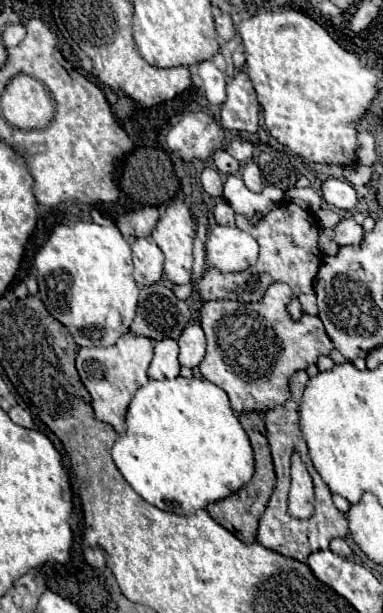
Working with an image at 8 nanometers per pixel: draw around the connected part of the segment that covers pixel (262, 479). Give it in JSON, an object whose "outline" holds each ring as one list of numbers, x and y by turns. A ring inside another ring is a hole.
{"outline":[[244,413,240,415,240,423,246,431,246,435,250,437,252,449,254,449,254,459,256,459,256,471,252,481,242,487,238,493,220,499,216,503,210,503,206,507,206,511,212,515,212,519,216,519,222,527,226,527,228,531,232,531,240,541,244,543,254,543,256,541,256,531,258,531,258,521,260,515,266,509,266,503,272,495,274,489,274,465,272,465,272,457,270,457,270,449,268,449,268,439,266,439,266,427,264,427,264,419,260,413]]}

